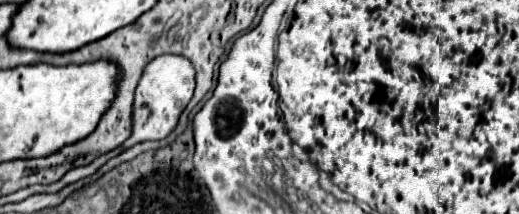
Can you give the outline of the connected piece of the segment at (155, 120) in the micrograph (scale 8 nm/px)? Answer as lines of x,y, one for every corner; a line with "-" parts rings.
161,54
153,58
153,62
145,66
145,74
141,74
139,78
135,100
133,100
133,134
123,144
131,148
133,144
145,140
165,138
175,128
179,114
191,100
193,88
195,88
195,68
187,58
175,54

